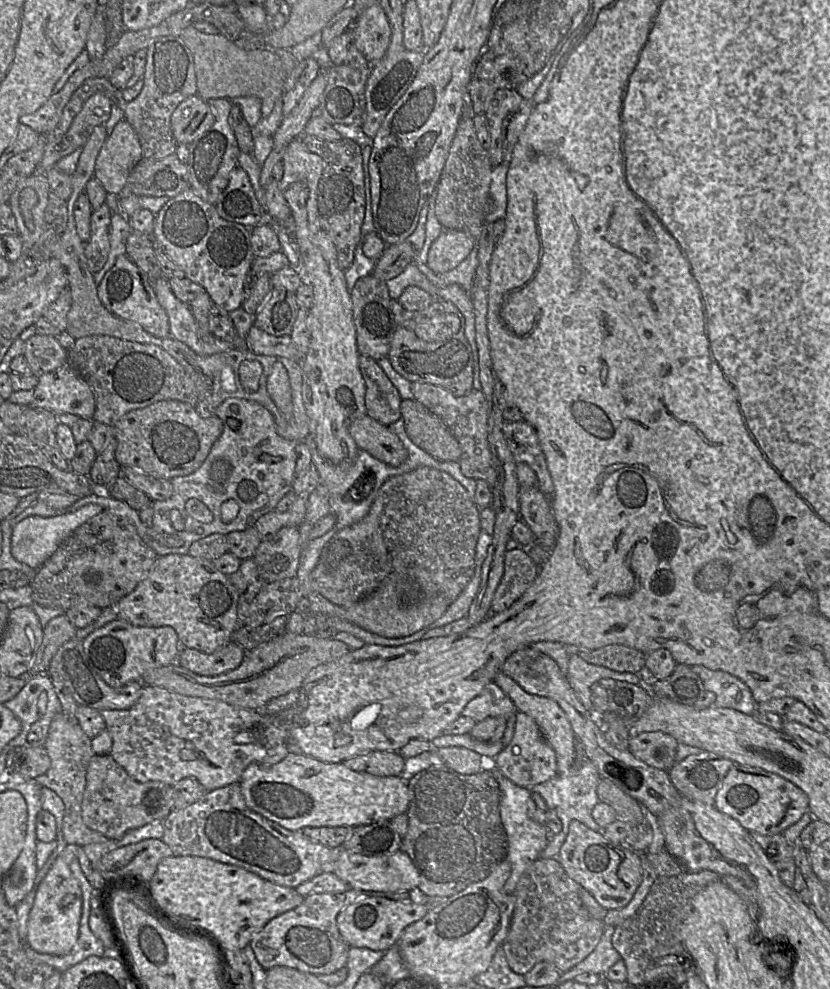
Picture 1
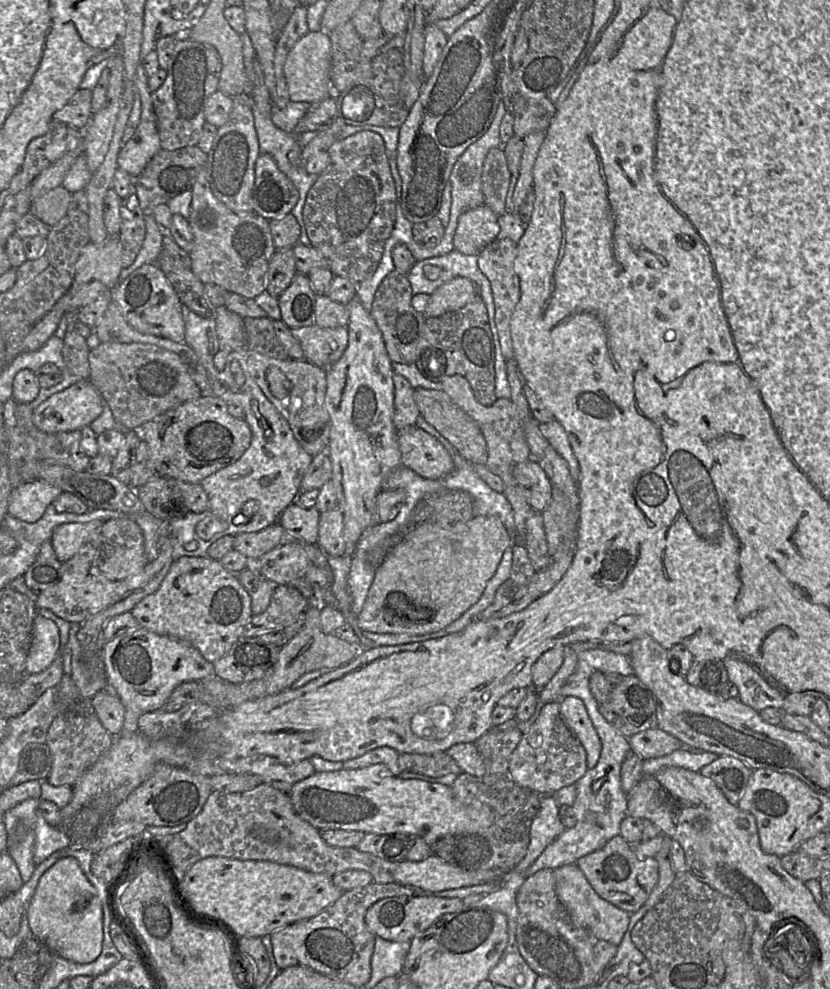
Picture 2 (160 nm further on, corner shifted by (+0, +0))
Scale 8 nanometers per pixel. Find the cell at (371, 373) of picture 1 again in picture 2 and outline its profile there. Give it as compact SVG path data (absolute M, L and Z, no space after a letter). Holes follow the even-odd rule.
M398 374L393 375L394 383L394 417L393 423L399 429L416 426L421 416L414 400L414 391L410 383Z

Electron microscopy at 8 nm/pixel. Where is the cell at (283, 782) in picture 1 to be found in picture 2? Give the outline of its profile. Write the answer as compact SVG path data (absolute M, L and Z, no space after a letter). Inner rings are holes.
M382 764L361 769L315 772L294 784L289 797L297 815L318 830L341 829L373 834L402 833L420 837L429 846L446 835L473 834L486 830L494 821L492 809L479 800L462 803L454 795L451 786L416 779L401 779Z

